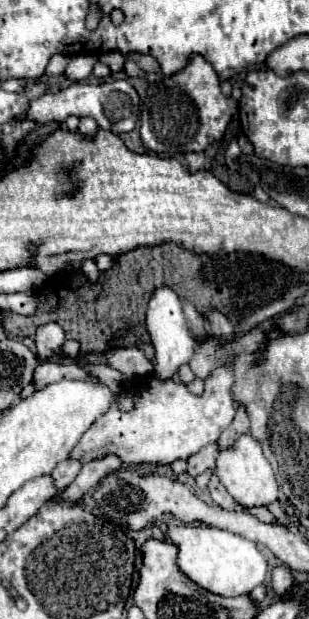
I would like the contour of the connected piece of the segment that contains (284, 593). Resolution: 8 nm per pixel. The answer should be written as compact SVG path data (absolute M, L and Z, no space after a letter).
M285 565L273 567L271 587L273 587L273 593L275 595L279 595L281 599L287 599L289 597L289 591L293 589L293 573Z

